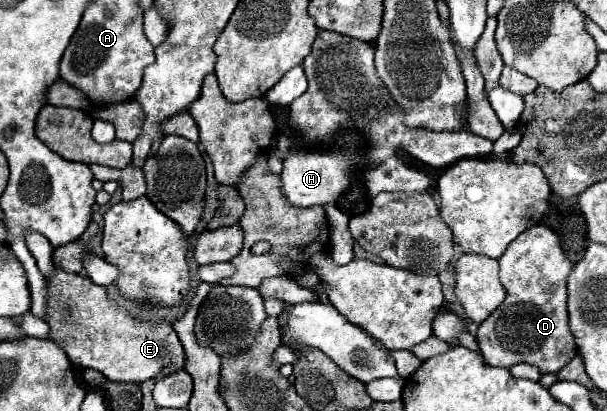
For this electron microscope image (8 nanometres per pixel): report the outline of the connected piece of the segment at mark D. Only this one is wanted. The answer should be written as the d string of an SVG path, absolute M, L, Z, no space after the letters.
M536 224L522 232L498 258L500 262L500 282L506 288L504 302L478 326L478 344L484 360L492 366L504 366L510 368L514 364L526 362L532 366L538 366L544 374L558 372L564 368L574 356L576 356L576 344L574 336L568 328L568 288L566 280L572 270L572 262L566 258L566 254L560 248L558 236L544 224Z

